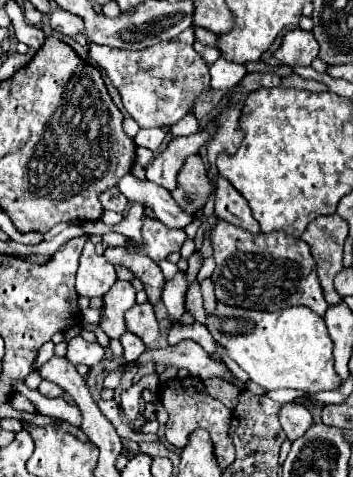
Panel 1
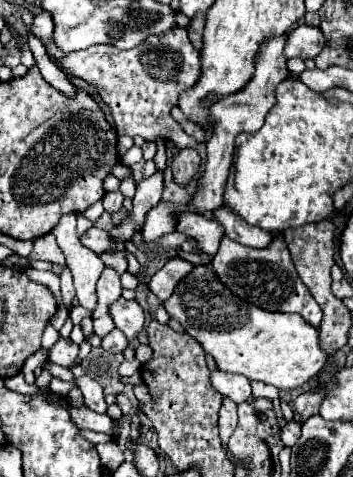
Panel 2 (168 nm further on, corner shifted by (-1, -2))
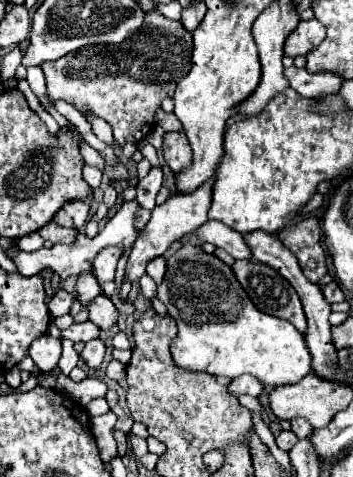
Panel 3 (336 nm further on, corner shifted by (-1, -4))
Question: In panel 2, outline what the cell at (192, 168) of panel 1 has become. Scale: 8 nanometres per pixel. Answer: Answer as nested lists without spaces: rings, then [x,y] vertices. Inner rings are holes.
[[[182,149],[170,165],[172,175],[174,175],[174,183],[188,185],[194,179],[194,175],[198,173],[198,167],[200,167],[198,151],[196,149]]]

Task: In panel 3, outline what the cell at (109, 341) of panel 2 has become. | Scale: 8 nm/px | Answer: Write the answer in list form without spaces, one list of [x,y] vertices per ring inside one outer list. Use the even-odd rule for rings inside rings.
[[[92,339],[84,345],[84,349],[80,351],[80,359],[90,367],[90,369],[96,369],[100,367],[102,359],[104,359],[104,353],[106,353],[106,345],[100,341],[100,339]]]

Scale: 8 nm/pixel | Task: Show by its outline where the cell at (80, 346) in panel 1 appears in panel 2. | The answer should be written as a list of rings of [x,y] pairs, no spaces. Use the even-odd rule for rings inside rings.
[[[60,339],[50,351],[50,361],[62,367],[74,367],[78,359],[78,351],[80,351],[80,345],[72,343],[70,339]]]

